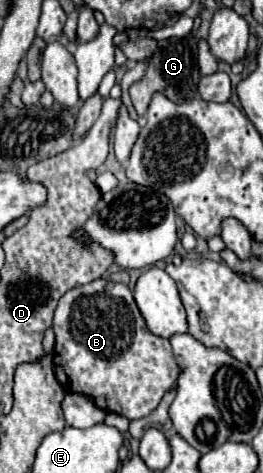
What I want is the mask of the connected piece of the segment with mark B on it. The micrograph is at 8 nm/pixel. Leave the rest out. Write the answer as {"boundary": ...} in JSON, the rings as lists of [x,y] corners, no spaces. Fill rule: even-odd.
{"boundary":[[[97,278],[85,286],[65,292],[59,300],[53,318],[55,332],[55,374],[67,392],[77,392],[91,396],[99,408],[125,416],[127,420],[137,420],[151,414],[163,394],[177,382],[179,366],[173,358],[169,342],[155,336],[145,326],[145,320],[133,300],[133,292],[125,284],[115,284],[105,278]]]}

